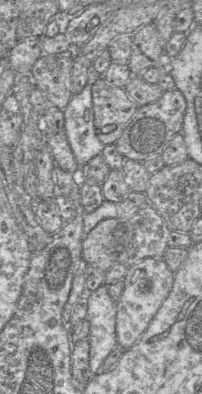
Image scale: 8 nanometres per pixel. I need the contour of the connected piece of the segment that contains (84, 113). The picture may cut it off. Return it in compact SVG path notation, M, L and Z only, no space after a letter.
M92 66L83 90L72 96L64 112L64 131L79 167L102 154L104 146L94 126L92 87L101 75Z

